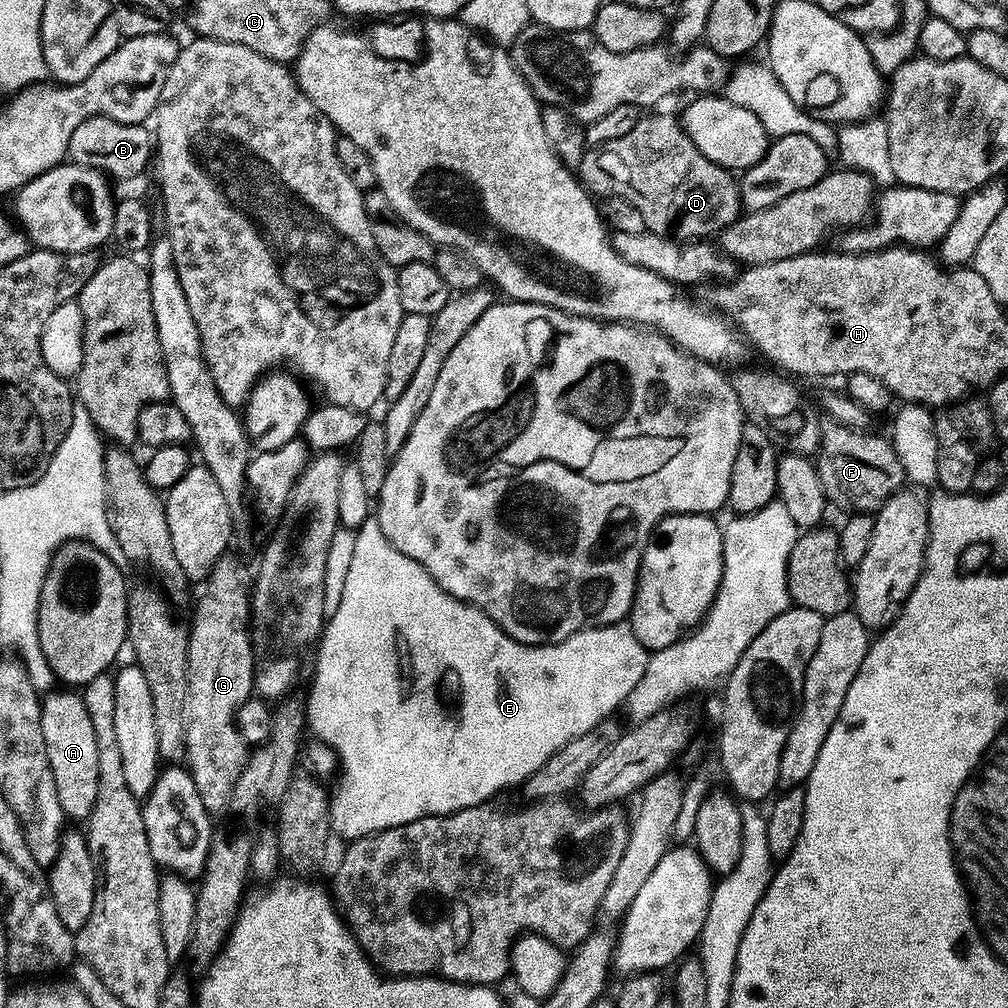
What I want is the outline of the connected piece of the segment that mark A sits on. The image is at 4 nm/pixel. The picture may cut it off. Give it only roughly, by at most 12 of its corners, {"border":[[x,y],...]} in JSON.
{"border":[[85,697],[40,705],[46,758],[69,821],[98,798],[98,742]]}

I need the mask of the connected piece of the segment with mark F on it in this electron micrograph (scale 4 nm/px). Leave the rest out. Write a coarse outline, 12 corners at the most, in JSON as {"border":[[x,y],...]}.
{"border":[[835,422],[814,456],[825,501],[874,514],[906,484],[891,439]]}

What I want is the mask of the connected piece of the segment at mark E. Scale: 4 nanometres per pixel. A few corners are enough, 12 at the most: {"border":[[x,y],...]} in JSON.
{"border":[[355,529],[306,724],[351,842],[523,785],[646,674]]}

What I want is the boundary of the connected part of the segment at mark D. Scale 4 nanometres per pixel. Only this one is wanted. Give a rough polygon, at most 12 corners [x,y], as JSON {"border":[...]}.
{"border":[[672,116],[589,147],[579,179],[645,229],[715,237],[742,215],[737,177]]}

